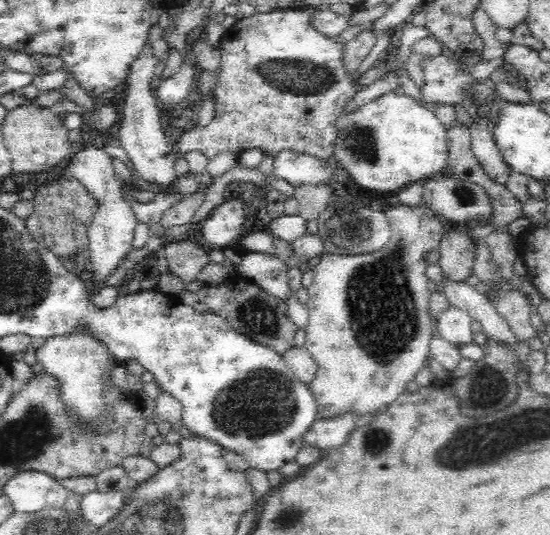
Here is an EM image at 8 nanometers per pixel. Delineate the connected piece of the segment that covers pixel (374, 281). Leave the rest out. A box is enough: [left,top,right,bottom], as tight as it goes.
[303,200,448,418]

